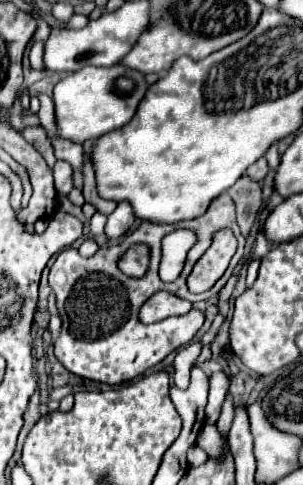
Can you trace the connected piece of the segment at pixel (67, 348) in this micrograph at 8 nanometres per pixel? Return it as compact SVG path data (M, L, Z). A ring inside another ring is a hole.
M220 194L220 198L216 198L216 202L212 202L212 208L208 208L206 214L202 214L200 218L194 218L194 220L184 220L184 222L178 222L178 224L142 222L130 236L126 236L122 240L122 244L114 244L110 248L100 248L90 258L82 258L78 254L78 250L66 248L66 252L58 254L58 258L54 260L48 277L50 288L56 294L58 312L60 312L60 318L62 318L62 332L54 342L56 358L72 374L76 374L80 378L104 382L104 384L110 384L110 386L116 386L116 384L134 380L136 376L142 376L146 370L150 370L152 366L162 362L170 352L188 344L196 336L200 326L204 324L206 316L204 316L202 310L192 308L192 312L188 312L186 316L172 316L172 318L166 318L158 324L146 326L146 324L140 324L140 320L138 320L140 306L158 290L172 290L176 296L191 303L207 300L224 288L224 284L232 276L232 272L234 272L234 268L236 268L236 264L240 262L242 256L244 256L244 236L240 234L240 228L236 224L234 202L232 202L232 198L228 198L228 194ZM178 228L188 228L188 230L196 232L196 244L190 248L190 252L186 256L182 274L174 282L166 284L158 276L162 238L166 234L170 234L172 230L178 230ZM220 228L234 230L234 234L238 238L238 252L234 254L226 274L210 290L206 291L206 294L192 294L188 290L186 282L188 274L190 274L194 262L210 246L212 234ZM136 242L146 242L152 248L152 268L148 268L148 274L140 280L124 276L116 266L118 256L128 246L132 246Z

